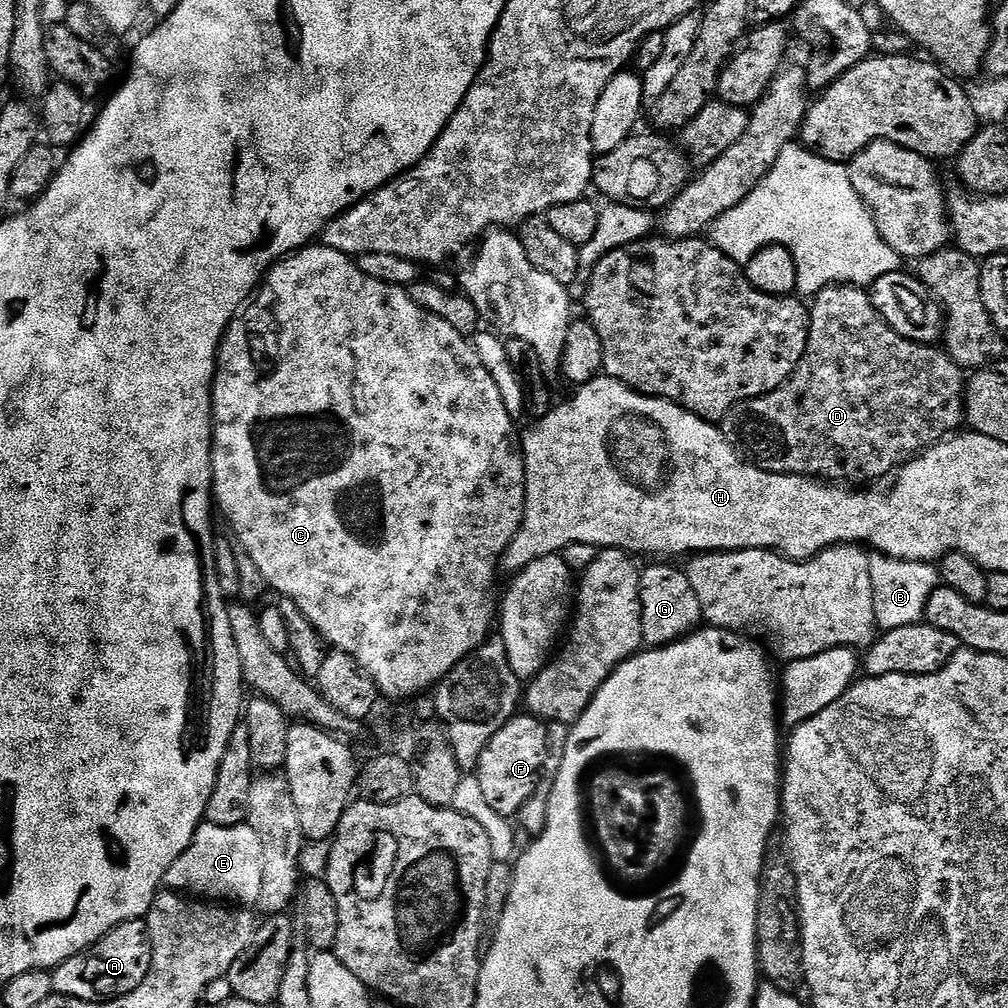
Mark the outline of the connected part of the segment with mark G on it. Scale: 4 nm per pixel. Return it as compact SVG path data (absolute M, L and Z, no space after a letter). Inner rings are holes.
M656 562L653 568L644 568L640 573L640 605L642 606L642 638L648 648L664 648L676 640L691 636L701 627L704 615L702 606L698 606L698 594L694 594L694 586L690 586L687 571L671 568L671 563Z

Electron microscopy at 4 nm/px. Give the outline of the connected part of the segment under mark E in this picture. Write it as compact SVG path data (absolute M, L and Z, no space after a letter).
M204 822L190 846L166 870L165 889L191 894L208 902L227 902L232 906L256 906L262 894L262 842L246 822L238 826L214 826Z

